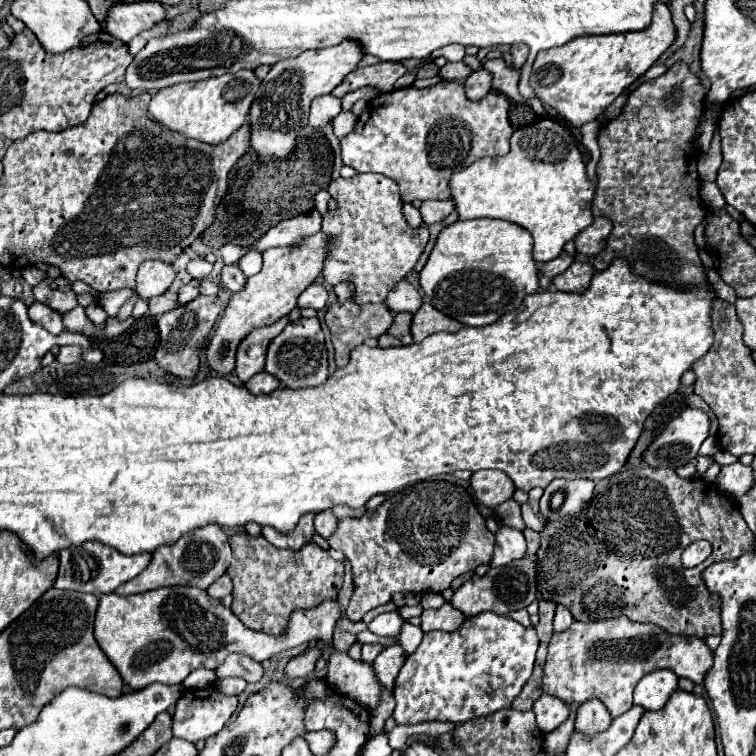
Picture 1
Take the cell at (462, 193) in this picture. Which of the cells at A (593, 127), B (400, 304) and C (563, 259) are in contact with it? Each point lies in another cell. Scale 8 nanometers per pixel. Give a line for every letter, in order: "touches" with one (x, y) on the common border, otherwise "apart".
A: touches (587, 175)
B: apart
C: touches (551, 259)

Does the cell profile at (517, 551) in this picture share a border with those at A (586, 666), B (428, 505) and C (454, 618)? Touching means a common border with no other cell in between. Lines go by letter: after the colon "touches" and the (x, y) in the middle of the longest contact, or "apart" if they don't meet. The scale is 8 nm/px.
A: apart
B: touches (493, 549)
C: apart

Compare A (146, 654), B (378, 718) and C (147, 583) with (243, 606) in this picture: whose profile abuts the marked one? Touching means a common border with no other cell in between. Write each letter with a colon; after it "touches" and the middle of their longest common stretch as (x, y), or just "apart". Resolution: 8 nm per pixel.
A: touches (287, 623)
B: apart
C: touches (230, 552)

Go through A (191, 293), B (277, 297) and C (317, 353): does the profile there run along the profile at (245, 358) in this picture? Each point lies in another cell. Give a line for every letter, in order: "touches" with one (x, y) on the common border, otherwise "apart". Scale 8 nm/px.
A: apart
B: touches (248, 332)
C: touches (269, 343)

